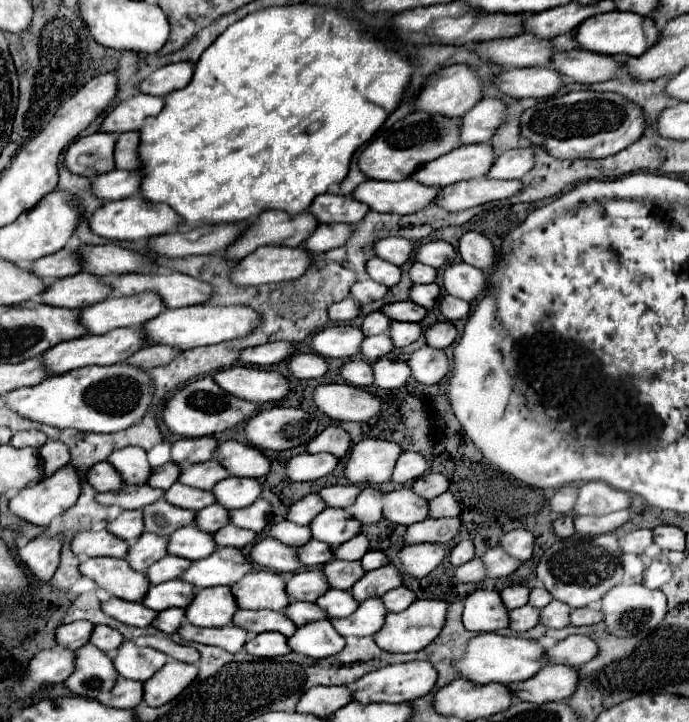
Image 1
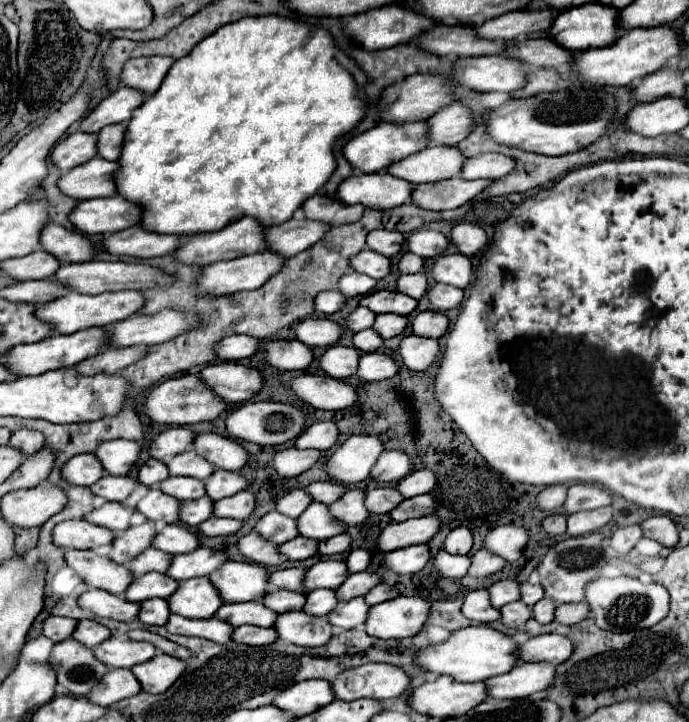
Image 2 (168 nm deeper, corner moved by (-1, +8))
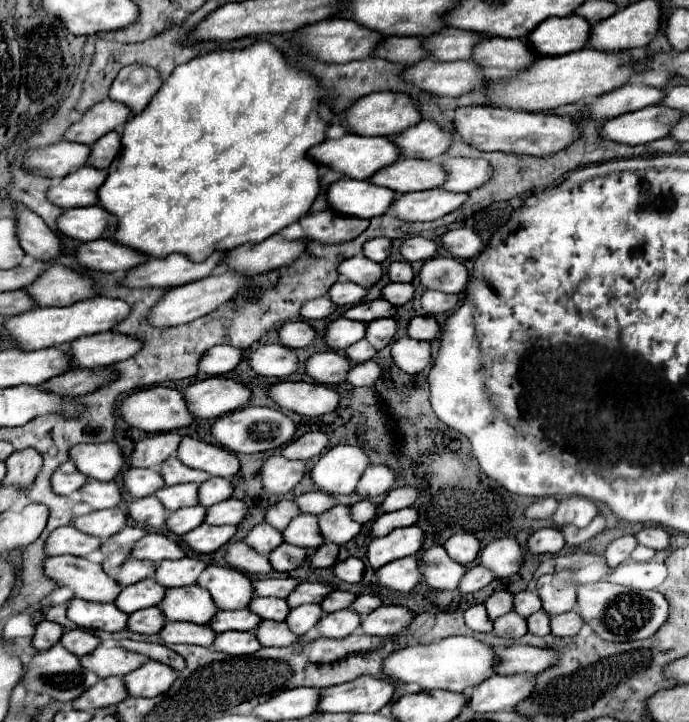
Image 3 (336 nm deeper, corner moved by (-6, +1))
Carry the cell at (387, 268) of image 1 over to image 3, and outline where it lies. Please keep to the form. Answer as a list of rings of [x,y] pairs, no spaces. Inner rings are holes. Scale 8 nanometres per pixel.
[[[356,255],[352,259],[346,259],[340,263],[340,277],[352,283],[358,283],[366,289],[370,289],[376,281],[382,277],[382,265],[370,261],[364,255]]]

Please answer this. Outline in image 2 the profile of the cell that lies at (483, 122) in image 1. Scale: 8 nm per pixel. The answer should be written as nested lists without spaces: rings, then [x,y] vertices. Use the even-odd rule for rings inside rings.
[[[453,102],[433,114],[433,118],[427,120],[427,126],[431,142],[441,146],[457,146],[473,130],[473,116],[469,108]]]

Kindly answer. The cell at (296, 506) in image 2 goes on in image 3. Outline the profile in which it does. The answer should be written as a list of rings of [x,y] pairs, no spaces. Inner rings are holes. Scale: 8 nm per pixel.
[[[284,499],[284,501],[278,501],[276,505],[272,505],[272,507],[266,511],[266,523],[270,523],[270,525],[274,525],[276,529],[284,531],[284,529],[288,527],[288,523],[290,523],[296,515],[300,515],[298,505],[296,505],[294,501]]]

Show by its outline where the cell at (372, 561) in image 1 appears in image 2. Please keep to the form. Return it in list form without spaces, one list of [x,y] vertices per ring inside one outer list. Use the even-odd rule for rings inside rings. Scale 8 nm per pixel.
[[[355,548],[355,550],[349,552],[349,556],[347,556],[347,560],[345,560],[345,562],[347,562],[347,570],[349,570],[351,574],[363,572],[363,570],[369,566],[369,560],[371,560],[371,556],[369,556],[367,550]]]

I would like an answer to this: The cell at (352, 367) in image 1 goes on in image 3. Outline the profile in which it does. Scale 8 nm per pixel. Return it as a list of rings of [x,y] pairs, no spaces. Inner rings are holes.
[[[326,351],[326,353],[314,353],[306,361],[306,373],[322,383],[322,385],[338,385],[346,381],[346,375],[350,371],[350,361],[336,353],[336,351]]]

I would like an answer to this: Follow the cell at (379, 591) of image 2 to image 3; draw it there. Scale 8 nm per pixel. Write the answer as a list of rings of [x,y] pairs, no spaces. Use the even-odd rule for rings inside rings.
[[[360,595],[360,597],[352,603],[352,609],[358,611],[360,615],[368,615],[368,613],[372,613],[374,609],[378,609],[380,605],[382,605],[380,597],[376,597],[376,595]]]

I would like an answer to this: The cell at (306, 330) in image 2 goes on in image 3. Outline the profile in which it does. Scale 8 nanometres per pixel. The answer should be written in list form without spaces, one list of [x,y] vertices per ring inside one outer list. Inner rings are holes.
[[[306,321],[284,323],[282,329],[278,331],[278,335],[280,335],[280,343],[286,347],[292,347],[292,349],[310,347],[316,339],[316,331]]]

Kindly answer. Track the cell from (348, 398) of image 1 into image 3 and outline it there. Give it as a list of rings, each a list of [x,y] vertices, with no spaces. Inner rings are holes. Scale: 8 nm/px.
[[[284,381],[270,387],[268,395],[284,409],[296,411],[308,417],[320,417],[332,413],[340,405],[340,395],[320,383],[306,381]]]

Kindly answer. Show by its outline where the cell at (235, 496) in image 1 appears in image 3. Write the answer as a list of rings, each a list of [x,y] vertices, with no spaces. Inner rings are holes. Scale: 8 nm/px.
[[[210,477],[200,485],[200,505],[212,507],[230,499],[234,493],[234,485],[224,477]]]

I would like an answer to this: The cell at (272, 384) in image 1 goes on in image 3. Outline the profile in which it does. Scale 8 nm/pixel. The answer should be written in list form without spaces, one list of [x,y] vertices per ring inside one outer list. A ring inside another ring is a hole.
[[[208,377],[190,385],[184,399],[196,417],[212,419],[244,407],[252,399],[252,391],[238,379]]]

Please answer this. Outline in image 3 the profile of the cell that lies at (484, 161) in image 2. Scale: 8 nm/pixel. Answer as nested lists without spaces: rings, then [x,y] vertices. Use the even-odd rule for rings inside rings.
[[[448,159],[444,161],[444,169],[448,171],[444,189],[454,193],[470,193],[492,177],[492,169],[486,159]]]

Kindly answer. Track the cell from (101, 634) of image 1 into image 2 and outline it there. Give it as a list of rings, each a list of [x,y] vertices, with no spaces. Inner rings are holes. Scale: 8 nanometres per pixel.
[[[81,620],[81,622],[77,622],[75,632],[73,632],[73,640],[81,642],[85,648],[99,646],[107,636],[111,636],[111,632],[105,626],[93,622],[93,620]]]

